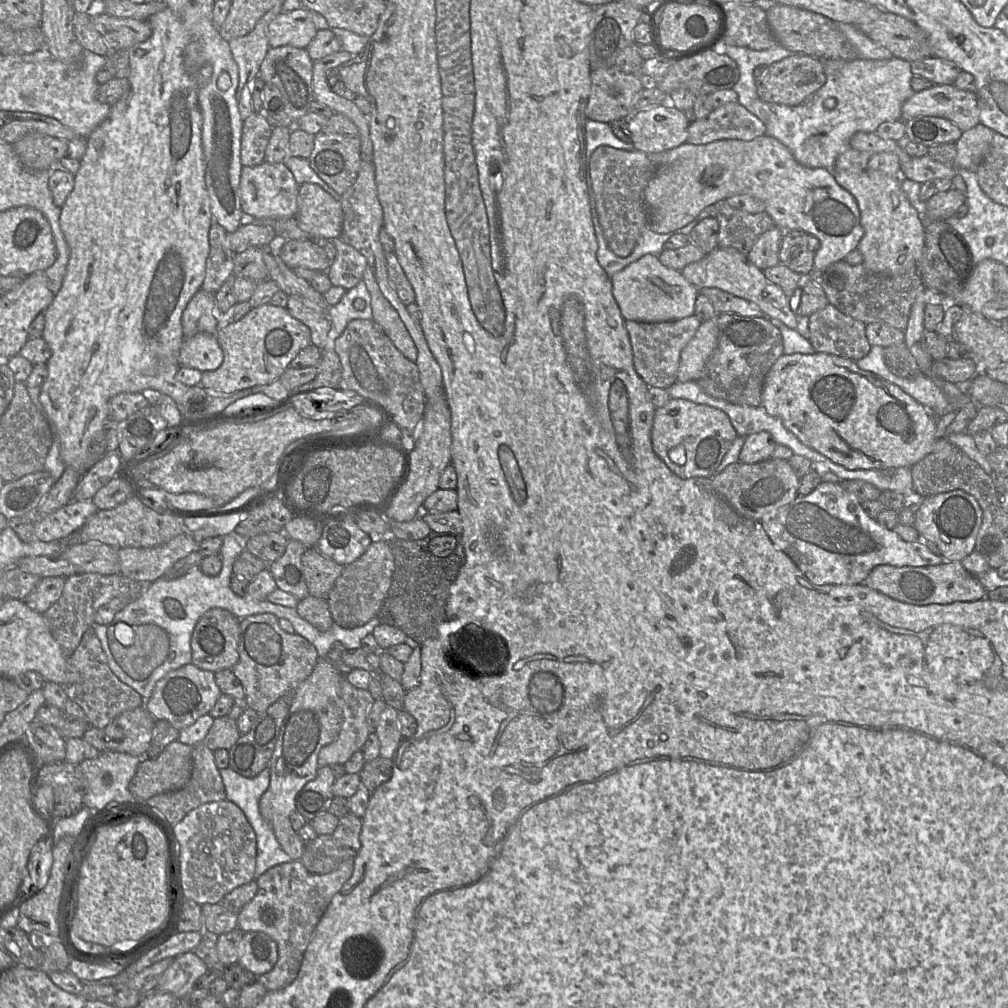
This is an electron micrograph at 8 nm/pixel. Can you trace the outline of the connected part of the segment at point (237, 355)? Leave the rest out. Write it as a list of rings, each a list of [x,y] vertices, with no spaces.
[[[271,303],[251,308],[237,321],[221,318],[216,338],[223,351],[223,362],[215,370],[203,371],[198,385],[225,393],[265,385],[279,379],[297,354],[311,344],[309,328],[286,308]]]

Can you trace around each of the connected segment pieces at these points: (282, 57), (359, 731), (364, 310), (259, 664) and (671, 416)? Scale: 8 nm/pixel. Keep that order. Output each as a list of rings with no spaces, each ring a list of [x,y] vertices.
[[[289,45],[269,48],[259,69],[259,78],[275,85],[281,92],[283,110],[276,114],[269,114],[264,109],[259,112],[270,125],[293,128],[297,121],[311,111],[311,103],[315,100],[313,93],[313,63],[306,48]]]
[[[342,677],[342,725],[332,743],[324,746],[318,754],[319,767],[344,764],[355,752],[361,750],[369,734],[367,716],[375,699],[368,690],[352,686]]]
[[[361,280],[355,287],[347,290],[336,305],[329,306],[327,315],[331,323],[328,334],[330,342],[341,335],[351,320],[372,319],[370,294],[365,282]]]
[[[271,613],[250,615],[239,620],[239,660],[231,670],[244,688],[246,706],[257,713],[265,711],[271,704],[287,693],[293,693],[310,676],[319,658],[312,643],[299,634],[285,632],[280,627],[278,620]]]
[[[671,398],[664,406],[656,408],[651,431],[654,453],[675,475],[682,479],[713,477],[737,436],[738,434],[726,413],[711,406],[697,404],[681,398]]]

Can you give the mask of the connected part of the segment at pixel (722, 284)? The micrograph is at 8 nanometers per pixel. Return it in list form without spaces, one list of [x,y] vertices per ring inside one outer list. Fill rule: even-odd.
[[[718,247],[705,255],[700,261],[693,262],[681,270],[682,275],[698,289],[719,288],[725,292],[756,303],[769,317],[776,318],[791,329],[796,329],[798,315],[792,311],[789,298],[776,284],[769,281],[763,270],[755,266],[746,255],[735,248]]]

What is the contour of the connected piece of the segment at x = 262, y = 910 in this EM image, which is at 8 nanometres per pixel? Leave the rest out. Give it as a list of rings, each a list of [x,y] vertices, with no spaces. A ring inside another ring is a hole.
[[[354,858],[344,860],[338,867],[328,874],[310,873],[303,863],[293,860],[278,864],[264,872],[257,879],[257,893],[238,913],[237,926],[243,932],[259,931],[269,935],[278,946],[278,960],[273,969],[258,977],[267,991],[276,991],[290,985],[297,977],[304,953],[314,935],[316,927],[325,913],[333,896],[351,877],[354,870]]]

